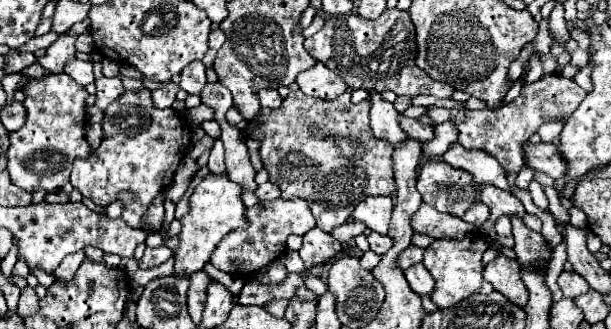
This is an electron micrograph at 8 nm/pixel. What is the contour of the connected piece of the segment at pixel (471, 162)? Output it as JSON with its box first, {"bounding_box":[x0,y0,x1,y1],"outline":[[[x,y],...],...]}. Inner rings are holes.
{"bounding_box":[443,142,509,190],"outline":[[[453,142],[449,150],[443,154],[443,160],[453,168],[469,172],[477,184],[493,184],[497,188],[509,190],[501,164],[497,164],[497,160],[493,160],[493,156],[489,156],[487,152],[467,150],[461,148],[461,144]]]}

